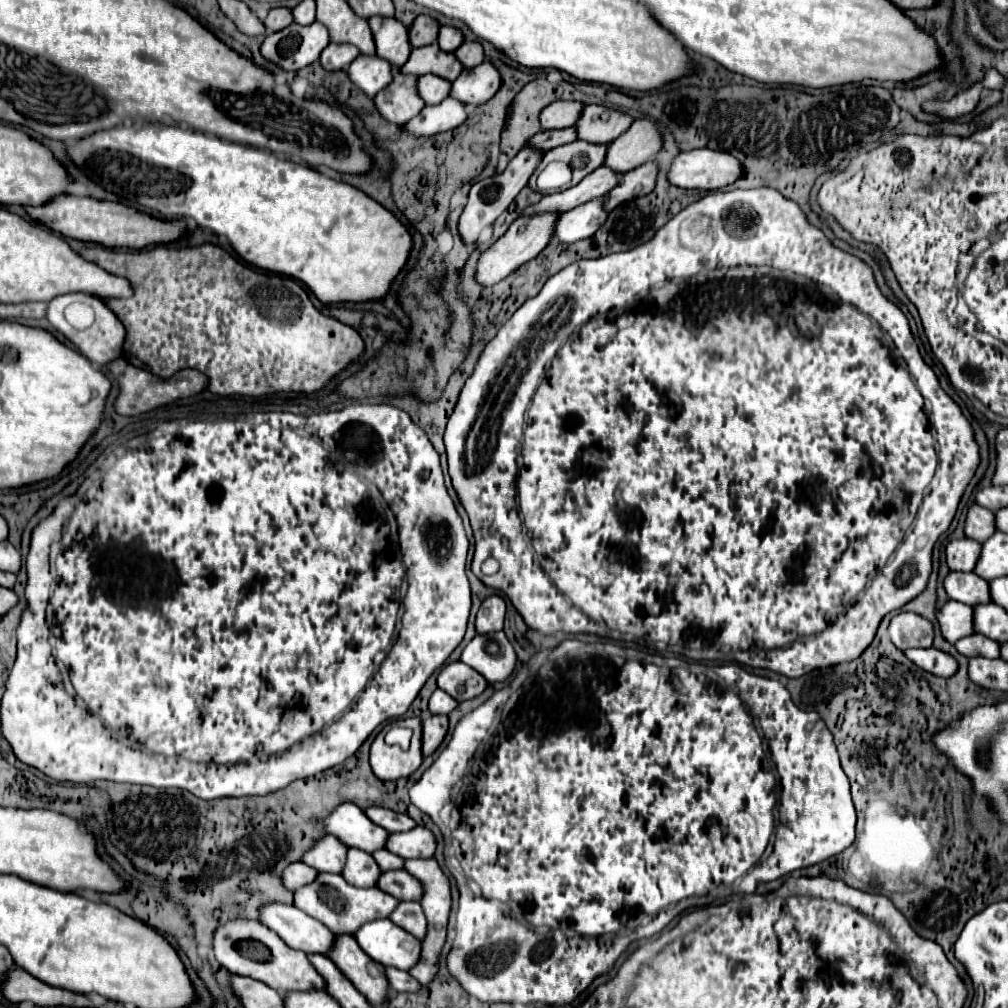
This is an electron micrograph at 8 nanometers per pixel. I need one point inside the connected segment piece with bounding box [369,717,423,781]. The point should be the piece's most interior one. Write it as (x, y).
(389, 763)

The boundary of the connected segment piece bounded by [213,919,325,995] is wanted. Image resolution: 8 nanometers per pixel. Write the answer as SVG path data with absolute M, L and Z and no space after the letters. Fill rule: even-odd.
M233 919L219 925L213 933L213 951L217 961L229 969L231 973L245 975L257 981L265 981L275 991L309 991L309 989L325 989L321 975L317 975L315 967L307 961L307 955L301 951L293 951L285 941L281 941L273 931L253 919ZM243 941L243 949L237 945ZM265 947L269 949L269 957L265 959Z

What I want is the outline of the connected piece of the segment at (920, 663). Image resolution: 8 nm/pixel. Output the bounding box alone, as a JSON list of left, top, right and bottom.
[903,649,957,677]

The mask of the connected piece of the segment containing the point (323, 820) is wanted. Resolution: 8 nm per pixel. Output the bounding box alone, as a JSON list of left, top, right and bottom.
[313,803,389,853]

